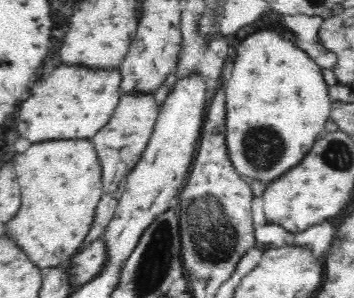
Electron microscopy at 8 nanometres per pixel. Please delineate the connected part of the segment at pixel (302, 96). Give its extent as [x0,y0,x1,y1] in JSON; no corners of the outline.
[223,28,332,183]

